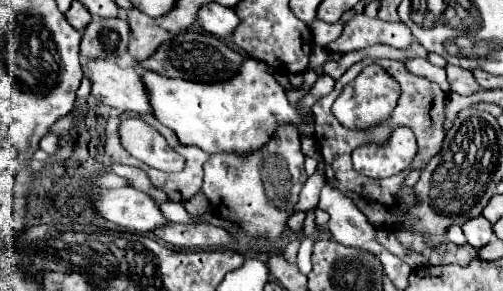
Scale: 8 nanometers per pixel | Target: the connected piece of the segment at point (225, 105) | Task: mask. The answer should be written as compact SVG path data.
M247 58L241 70L229 78L229 82L189 82L183 78L165 78L161 74L153 74L151 70L145 72L141 80L149 94L153 116L171 128L183 144L201 146L209 154L247 154L257 150L281 124L293 124L299 132L305 130L313 134L313 122L305 124L301 114L311 112L311 104L317 98L327 96L335 86L333 78L321 74L313 90L301 100L301 110L297 110L287 102L285 88L267 72L265 62L255 58Z

